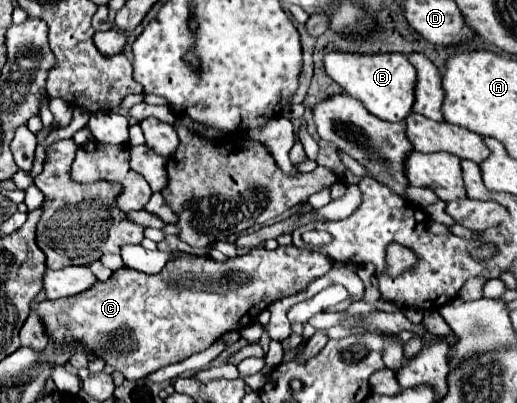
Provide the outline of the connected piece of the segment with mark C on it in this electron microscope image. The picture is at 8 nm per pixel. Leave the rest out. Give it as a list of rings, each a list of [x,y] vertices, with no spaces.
[[[259,246],[245,256],[227,258],[223,262],[217,262],[209,256],[195,256],[189,252],[173,254],[175,258],[169,260],[159,274],[145,274],[123,266],[115,270],[109,280],[97,282],[91,290],[83,290],[83,294],[75,294],[71,298],[37,302],[31,306],[31,312],[39,314],[51,342],[65,342],[75,348],[69,362],[75,370],[89,366],[87,350],[91,350],[91,354],[99,354],[99,358],[103,358],[105,366],[113,366],[113,370],[121,372],[125,380],[133,382],[145,378],[157,368],[185,360],[191,354],[203,352],[225,332],[241,330],[249,322],[257,322],[257,316],[271,302],[299,292],[313,278],[329,272],[333,264],[327,256],[323,256],[317,250],[299,250],[295,246],[279,246],[277,250],[265,250],[263,246]]]

